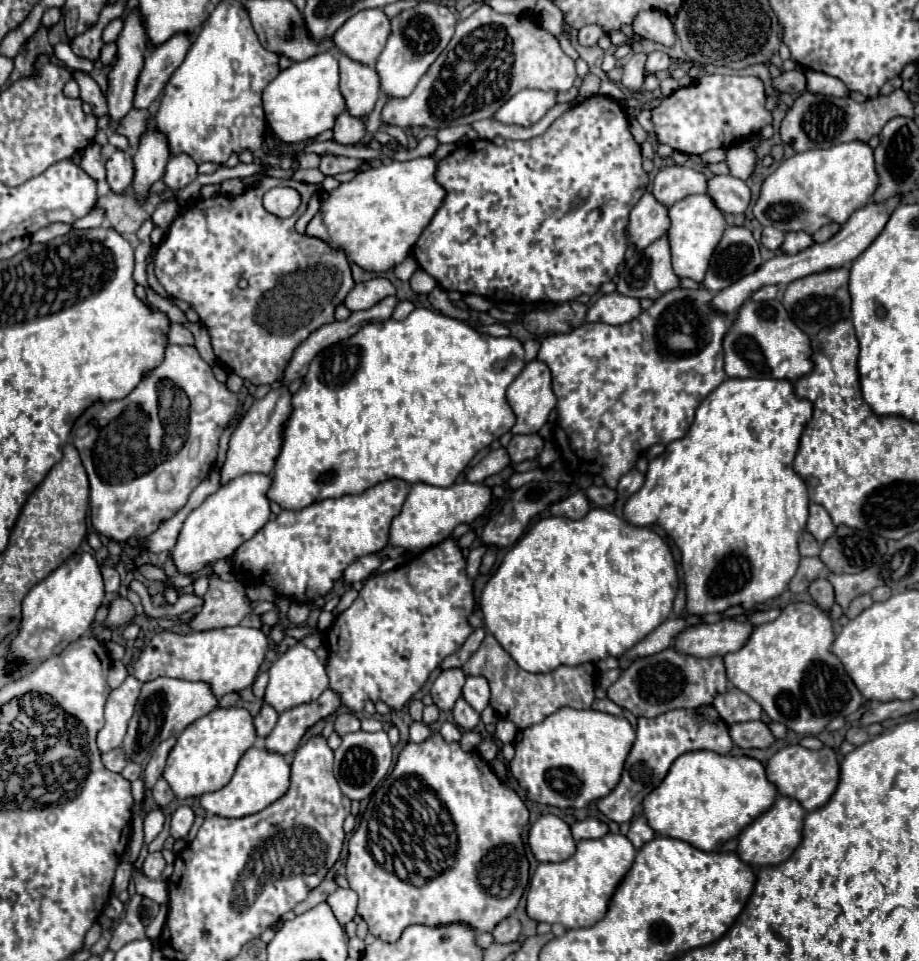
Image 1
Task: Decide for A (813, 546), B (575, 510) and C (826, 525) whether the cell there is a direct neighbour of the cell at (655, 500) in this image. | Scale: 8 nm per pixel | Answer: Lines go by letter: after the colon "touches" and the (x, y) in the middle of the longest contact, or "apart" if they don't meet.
A: touches (797, 543)
B: apart
C: touches (807, 517)

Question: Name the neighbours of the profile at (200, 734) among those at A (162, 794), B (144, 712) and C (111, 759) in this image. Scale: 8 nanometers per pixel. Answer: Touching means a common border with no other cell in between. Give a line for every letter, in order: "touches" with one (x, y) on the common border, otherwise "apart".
A: touches (169, 786)
B: touches (196, 719)
C: apart

